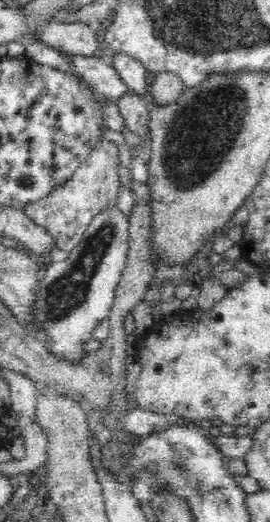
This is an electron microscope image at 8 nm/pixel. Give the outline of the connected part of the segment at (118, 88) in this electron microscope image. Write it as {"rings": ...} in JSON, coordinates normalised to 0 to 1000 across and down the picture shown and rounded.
{"rings":[[[267,105],[267,123],[285,142],[304,146],[378,184],[411,193],[430,193],[478,174],[459,153],[441,146],[415,123],[389,121],[374,111]]]}

